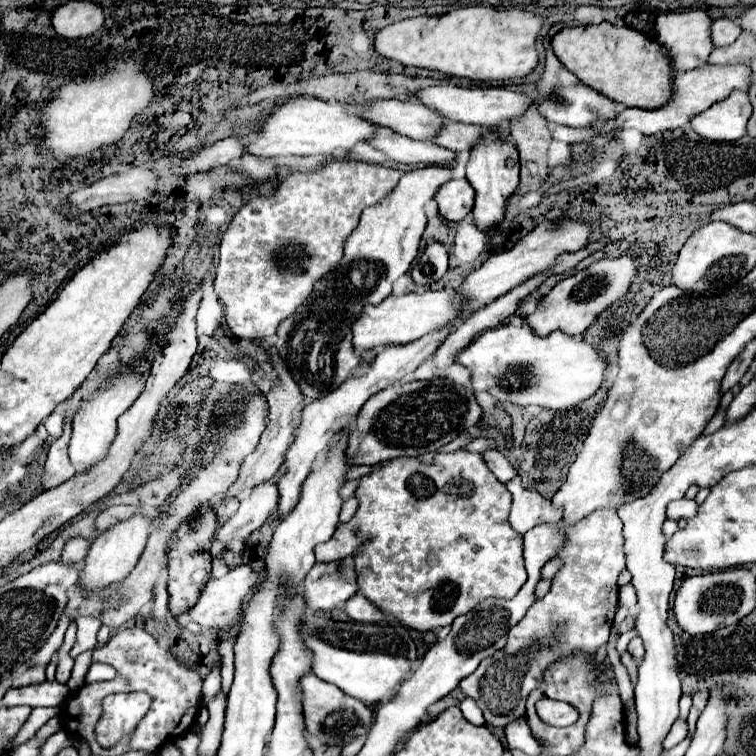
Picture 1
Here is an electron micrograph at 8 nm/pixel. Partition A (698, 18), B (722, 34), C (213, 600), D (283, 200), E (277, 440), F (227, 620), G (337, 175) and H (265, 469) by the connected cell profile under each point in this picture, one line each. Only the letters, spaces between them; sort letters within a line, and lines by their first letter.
A
B
C F
D G
E H

